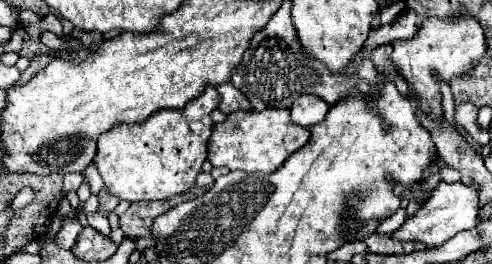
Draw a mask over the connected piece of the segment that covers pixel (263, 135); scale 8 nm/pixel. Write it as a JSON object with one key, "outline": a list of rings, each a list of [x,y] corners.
{"outline":[[[268,108],[262,112],[234,112],[224,122],[214,124],[208,140],[208,162],[214,168],[226,166],[244,172],[276,172],[310,138],[308,128],[292,124],[288,110]]]}

